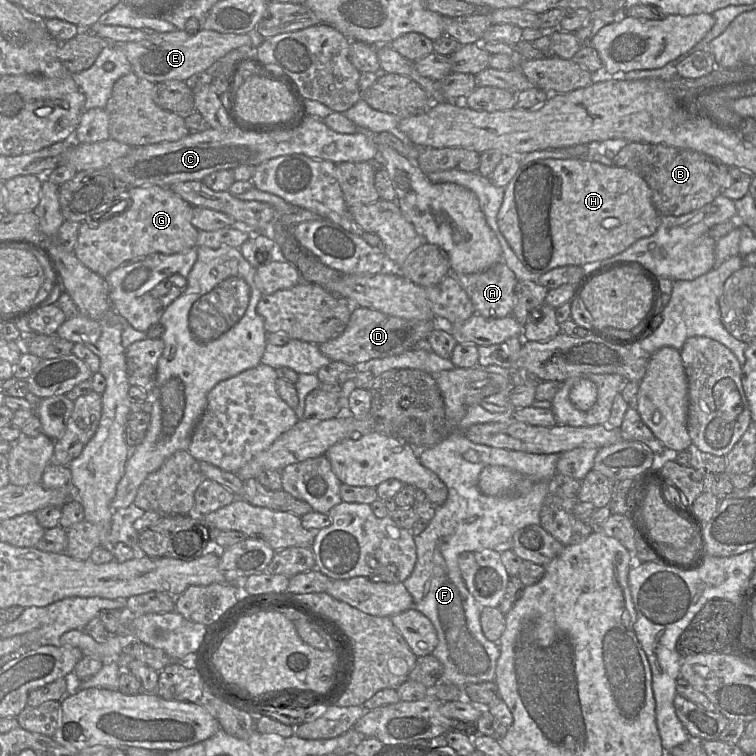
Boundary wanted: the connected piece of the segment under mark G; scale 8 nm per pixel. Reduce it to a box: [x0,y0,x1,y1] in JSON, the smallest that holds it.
[73,185,199,278]

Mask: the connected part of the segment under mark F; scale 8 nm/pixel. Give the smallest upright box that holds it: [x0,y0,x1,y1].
[403,405,560,688]

